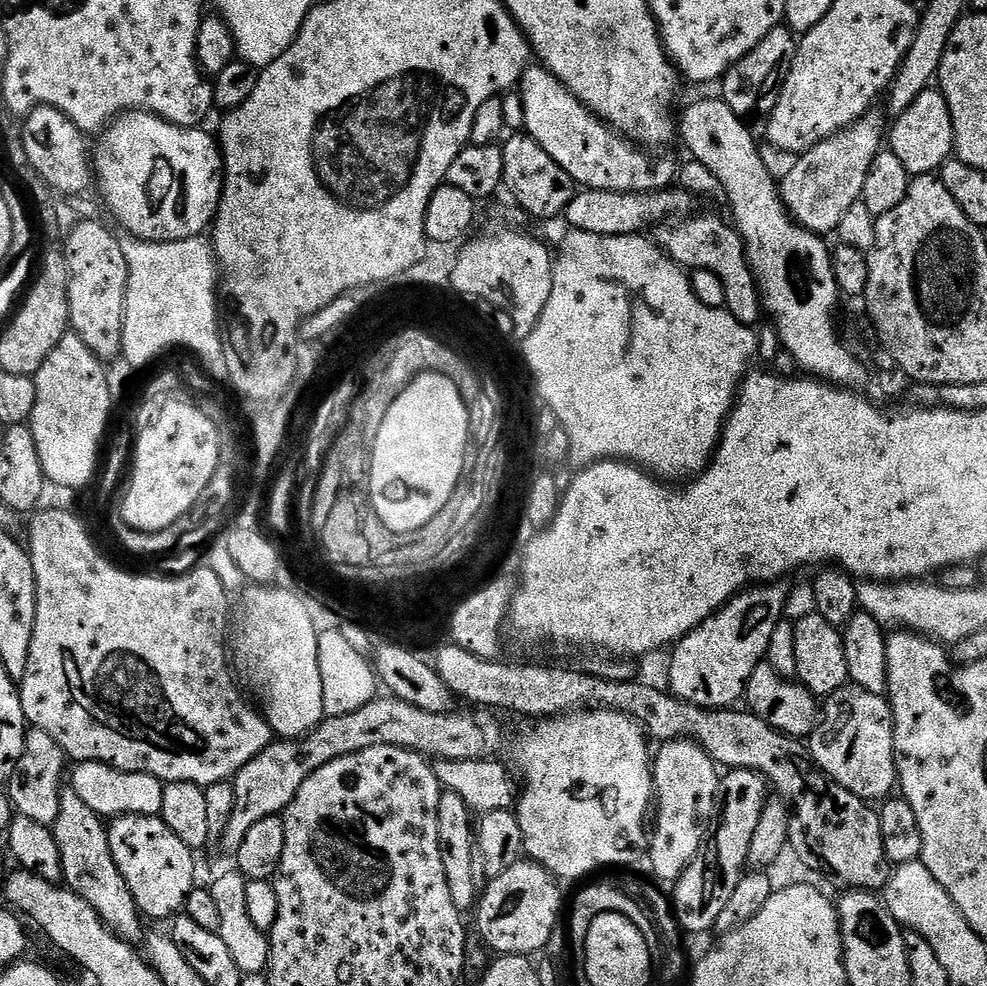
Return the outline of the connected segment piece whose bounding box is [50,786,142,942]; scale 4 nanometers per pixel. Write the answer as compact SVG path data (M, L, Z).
M68 786L61 791L58 818L50 827L62 854L63 883L83 900L90 902L90 906L94 906L104 925L113 934L129 942L139 941L142 936L142 913L134 902L134 894L130 894L130 886L126 886L126 878L122 878L114 862L108 829L102 817L90 810L90 806L86 806L86 802L82 802L76 791Z

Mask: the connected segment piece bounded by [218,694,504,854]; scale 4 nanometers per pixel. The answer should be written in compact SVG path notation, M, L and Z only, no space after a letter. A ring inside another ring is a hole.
M384 694L384 697L375 698L350 714L321 720L320 725L305 736L277 739L250 762L246 762L246 766L242 766L242 770L232 777L233 812L219 840L219 847L224 847L228 854L234 854L242 846L242 838L246 838L256 823L262 822L262 818L280 816L287 809L310 774L338 758L346 758L374 746L405 748L433 761L487 760L495 757L504 740L504 728L499 720L501 717L495 711L481 707L468 710L472 712L456 711L418 710L418 706L410 706L410 702Z

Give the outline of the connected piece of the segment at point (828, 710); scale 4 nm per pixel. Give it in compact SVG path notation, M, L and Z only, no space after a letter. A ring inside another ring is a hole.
M845 686L827 697L822 715L810 737L810 755L827 779L840 784L859 800L880 802L893 795L898 784L896 751L892 737L892 705L883 695L868 693L866 689Z

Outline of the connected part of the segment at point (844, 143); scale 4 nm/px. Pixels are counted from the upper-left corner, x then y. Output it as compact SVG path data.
M868 112L850 127L799 153L795 157L796 165L785 174L784 181L779 181L780 196L789 216L806 230L817 234L835 233L846 210L861 203L870 162L874 162L886 140L886 124L884 128L884 120L878 112Z

